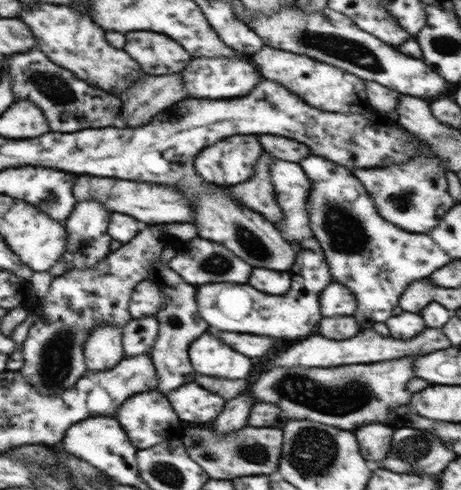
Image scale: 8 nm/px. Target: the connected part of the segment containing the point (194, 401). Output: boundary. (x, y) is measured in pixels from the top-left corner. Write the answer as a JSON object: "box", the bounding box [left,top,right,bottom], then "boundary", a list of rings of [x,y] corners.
{"box":[167,382,225,424],"boundary":[[[193,382],[179,386],[175,392],[169,392],[167,398],[181,421],[189,424],[215,420],[225,404],[221,396],[215,396]]]}

